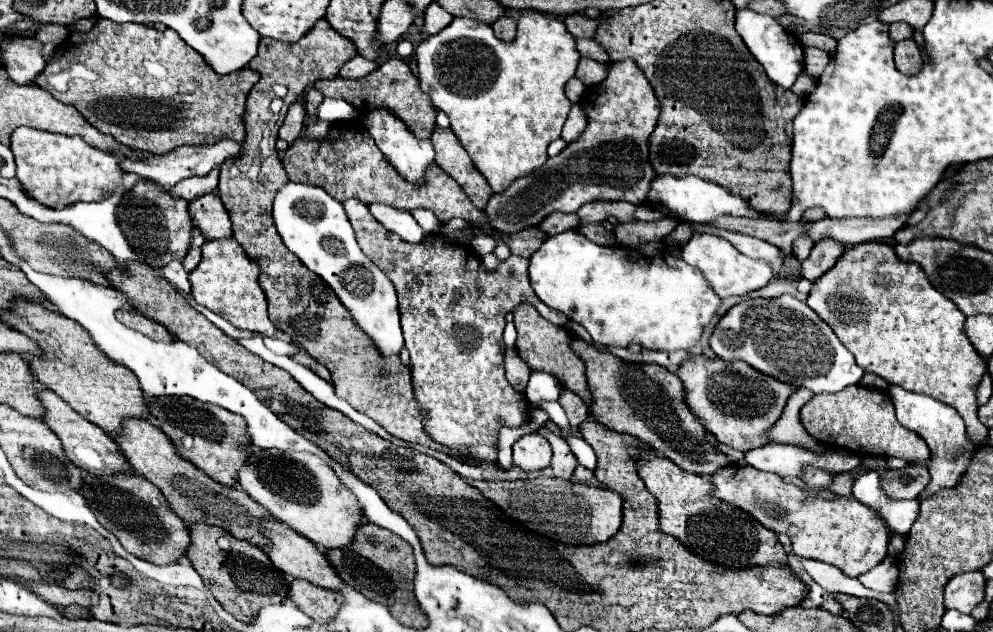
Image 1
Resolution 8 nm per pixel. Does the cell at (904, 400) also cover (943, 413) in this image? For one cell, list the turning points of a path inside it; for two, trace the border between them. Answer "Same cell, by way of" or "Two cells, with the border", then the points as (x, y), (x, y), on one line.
Same cell, by way of (905, 400)

